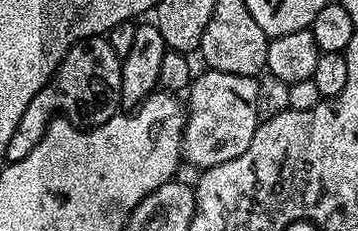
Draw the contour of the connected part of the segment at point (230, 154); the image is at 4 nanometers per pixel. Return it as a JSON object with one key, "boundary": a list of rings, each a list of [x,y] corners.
{"boundary":[[[204,70],[204,75],[196,74],[186,92],[185,115],[187,124],[181,127],[181,155],[198,169],[206,169],[213,165],[221,165],[225,161],[233,161],[233,157],[241,157],[245,149],[249,149],[249,141],[253,141],[253,133],[261,122],[259,115],[259,79],[249,75],[225,73],[224,71]]]}

